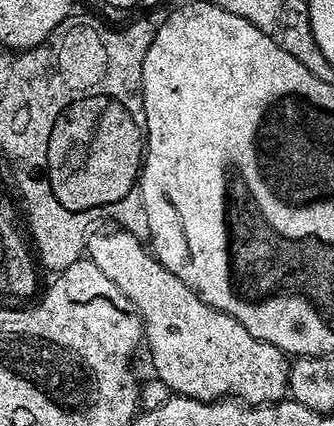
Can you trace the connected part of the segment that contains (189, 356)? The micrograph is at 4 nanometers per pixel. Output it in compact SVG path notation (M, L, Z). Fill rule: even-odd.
M120 227L110 229L113 229L110 233L94 232L88 238L87 257L107 279L111 279L111 283L115 283L115 287L119 287L119 291L123 291L123 295L127 295L127 299L131 299L141 316L143 341L147 349L149 345L156 380L163 382L174 394L200 401L220 401L228 395L246 405L272 405L288 394L291 361L282 349L263 343L263 339L255 339L243 323L199 299L183 279L167 271L146 246L145 249L141 246L142 238Z

